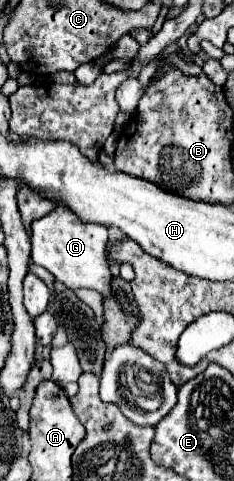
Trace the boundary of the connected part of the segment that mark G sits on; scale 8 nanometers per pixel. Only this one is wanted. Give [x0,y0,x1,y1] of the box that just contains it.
[32,205,110,299]

